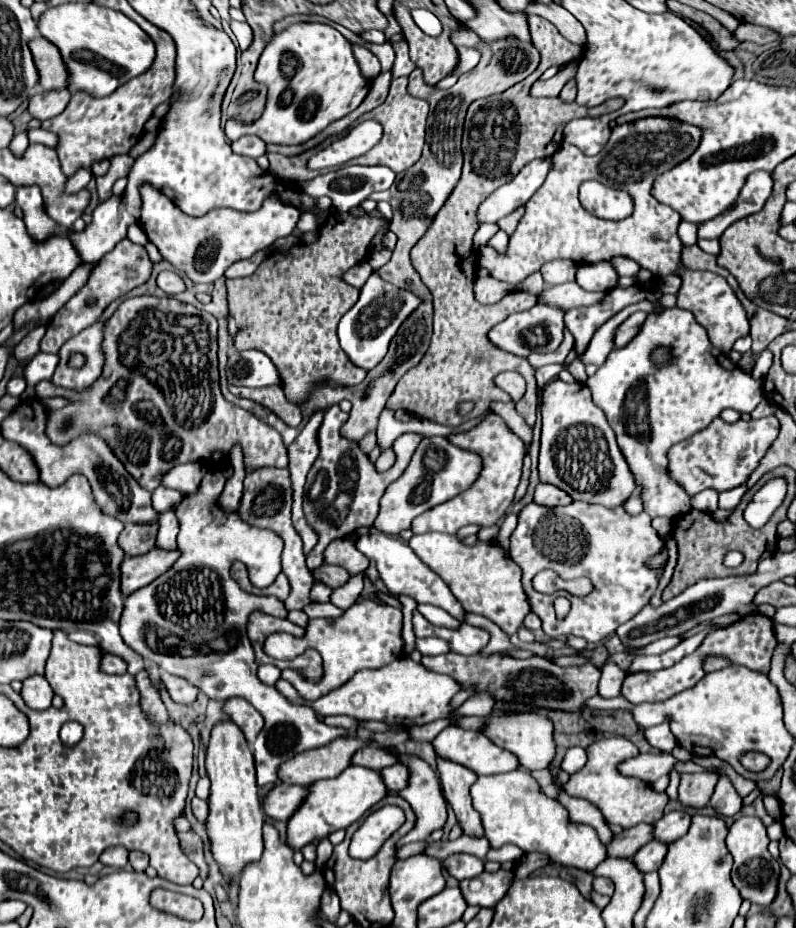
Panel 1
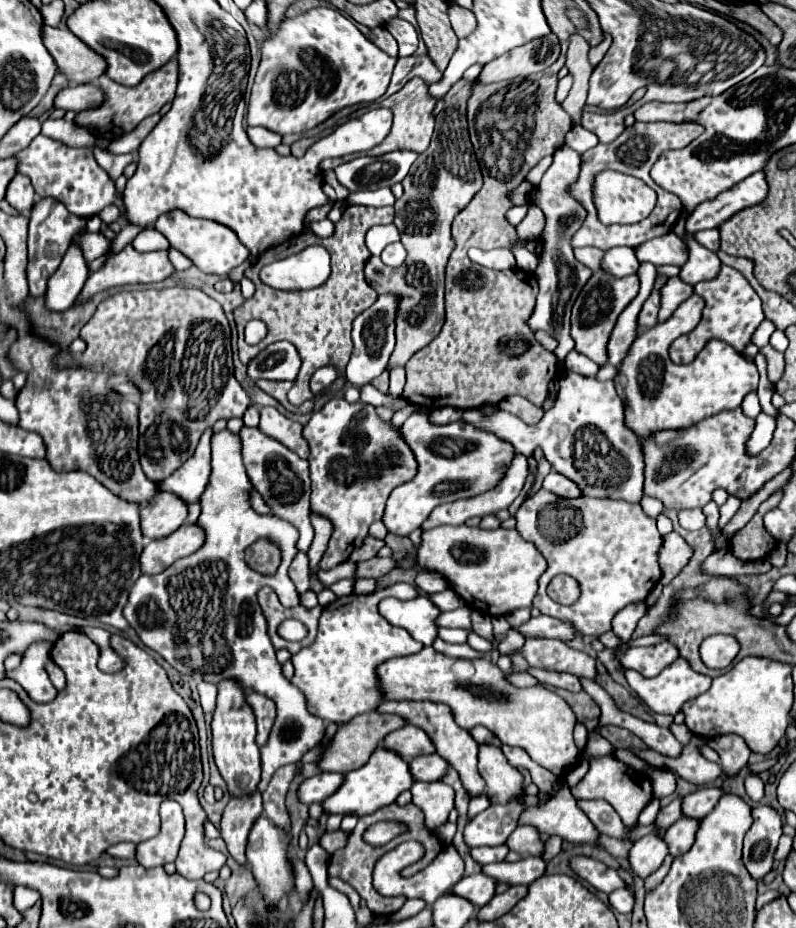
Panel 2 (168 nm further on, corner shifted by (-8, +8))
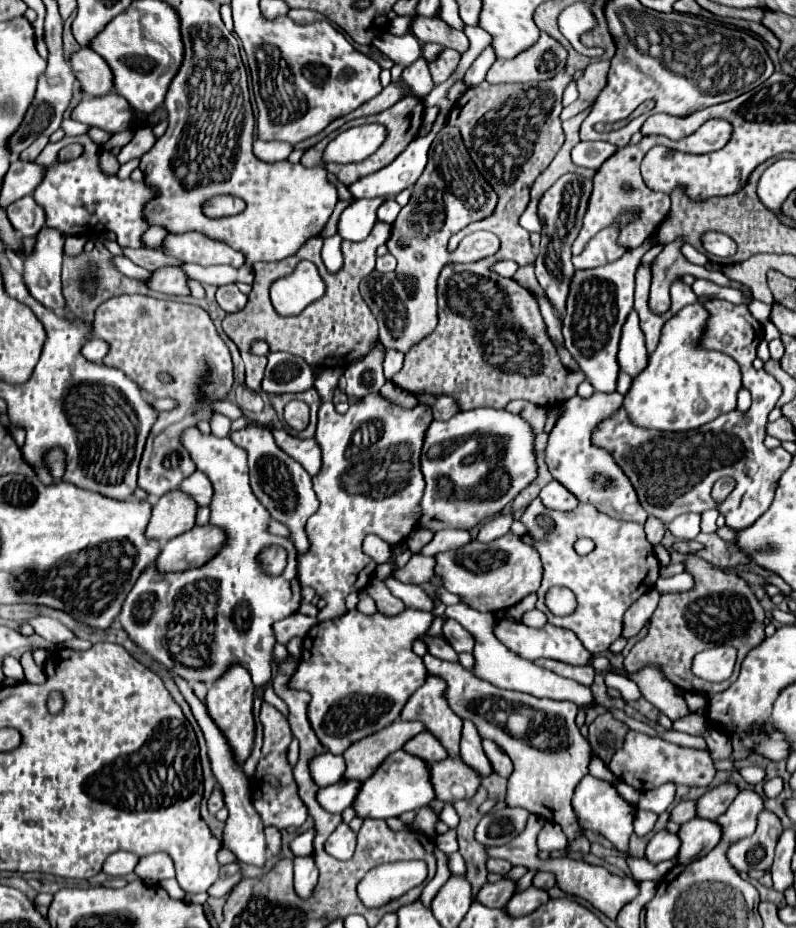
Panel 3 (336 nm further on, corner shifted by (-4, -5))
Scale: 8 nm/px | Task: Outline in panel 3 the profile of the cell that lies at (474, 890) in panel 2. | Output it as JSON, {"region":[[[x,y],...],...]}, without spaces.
{"region":[[[501,878],[495,884],[487,882],[475,900],[481,900],[485,906],[491,906],[491,908],[503,908],[515,892],[517,892],[517,882],[511,878]]]}

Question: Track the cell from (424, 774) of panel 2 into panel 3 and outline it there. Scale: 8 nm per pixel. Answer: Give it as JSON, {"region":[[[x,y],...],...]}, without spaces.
{"region":[[[447,758],[443,762],[435,762],[431,766],[431,780],[433,780],[435,792],[439,794],[437,800],[441,800],[441,802],[453,802],[453,800],[461,800],[461,798],[473,798],[477,788],[481,786],[479,772],[475,772],[471,766],[467,766],[461,758]]]}

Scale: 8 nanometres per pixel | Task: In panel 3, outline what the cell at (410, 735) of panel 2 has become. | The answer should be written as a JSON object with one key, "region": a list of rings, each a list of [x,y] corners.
{"region":[[[427,730],[423,734],[417,734],[415,738],[411,738],[411,742],[407,742],[407,746],[403,746],[403,748],[411,750],[413,754],[419,754],[419,758],[425,758],[429,764],[449,758],[449,752],[445,750],[445,746]]]}

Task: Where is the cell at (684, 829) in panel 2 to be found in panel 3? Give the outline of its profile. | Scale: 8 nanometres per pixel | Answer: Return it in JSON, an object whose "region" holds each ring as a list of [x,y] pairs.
{"region":[[[693,818],[691,822],[685,822],[679,830],[679,838],[681,838],[679,864],[689,864],[709,854],[719,844],[721,836],[723,836],[723,830],[713,820]]]}

